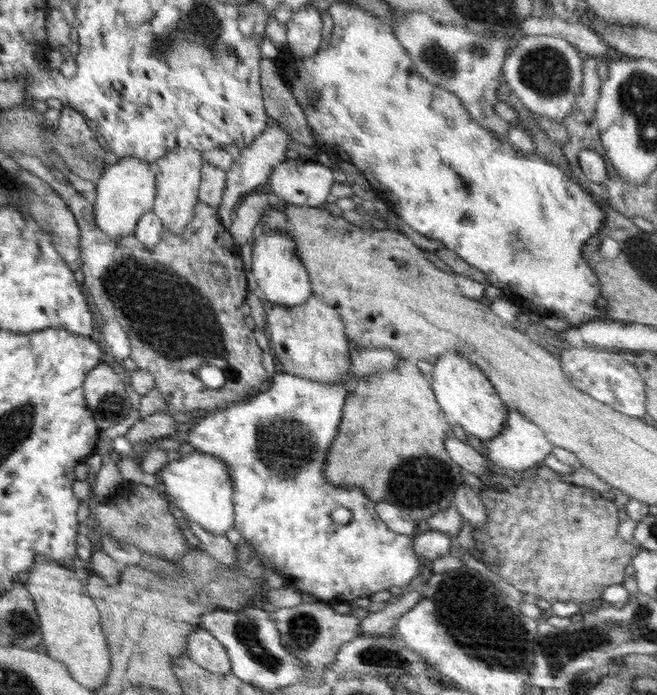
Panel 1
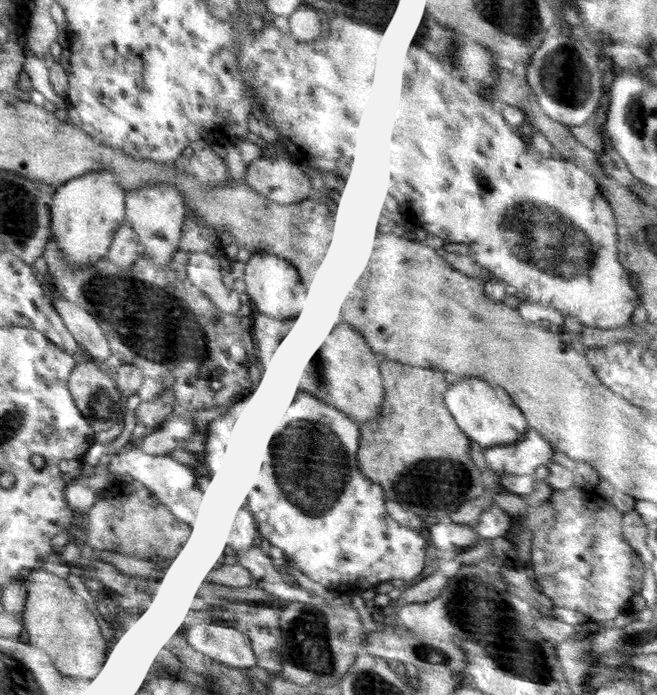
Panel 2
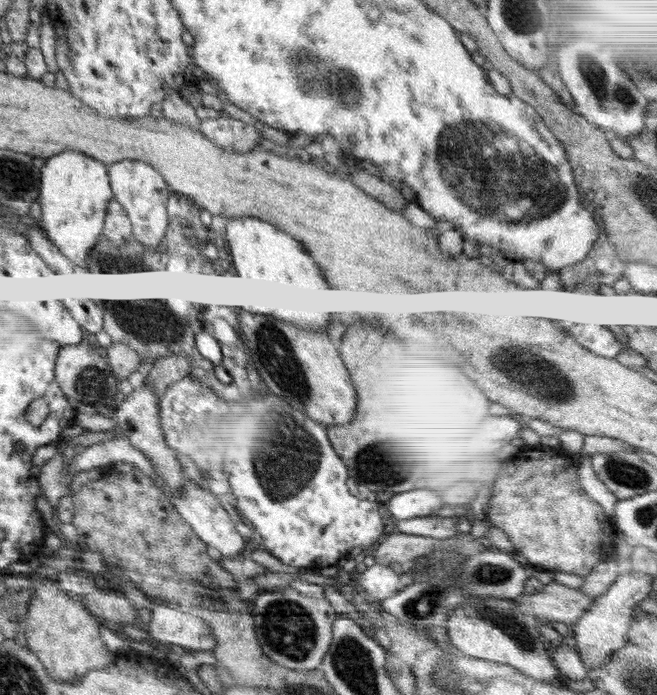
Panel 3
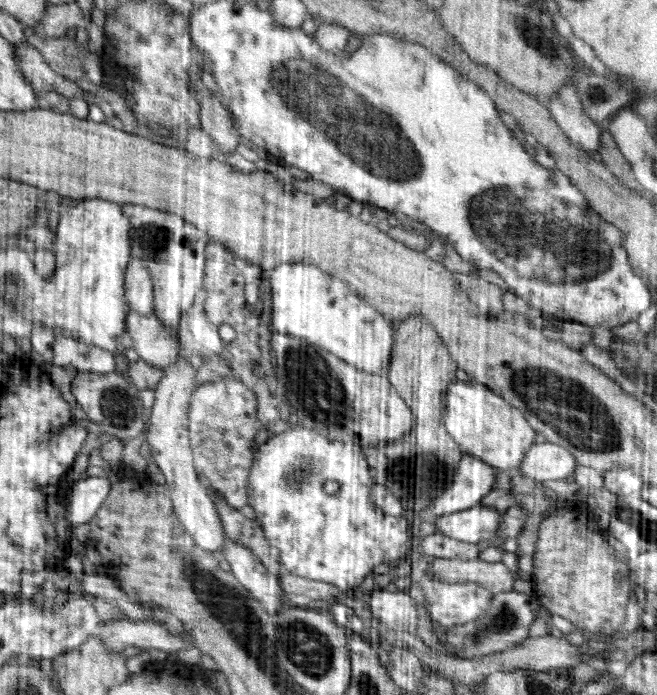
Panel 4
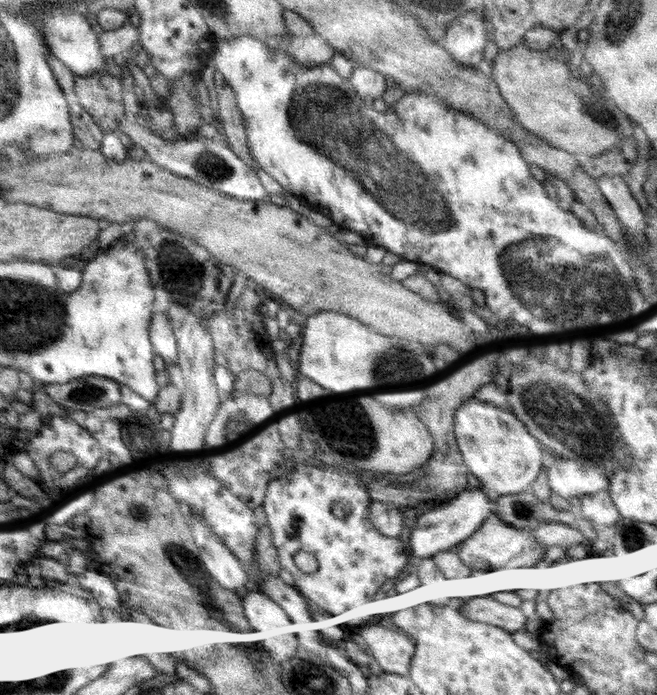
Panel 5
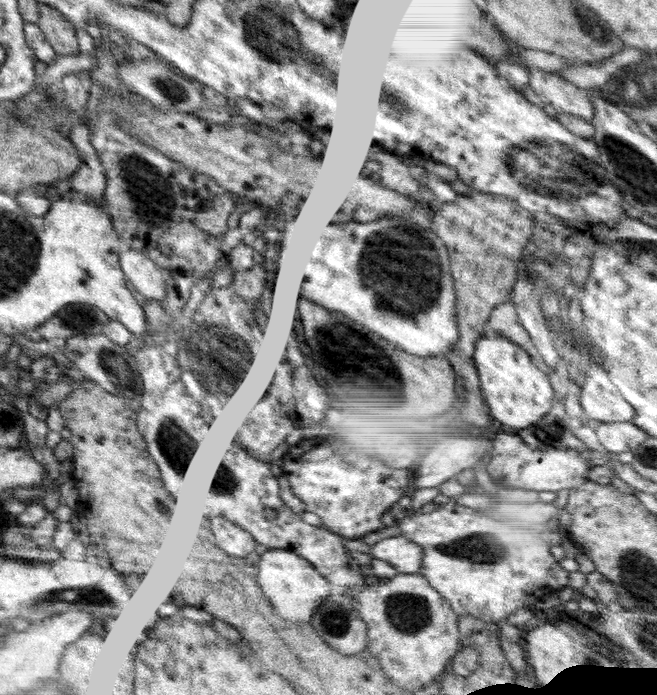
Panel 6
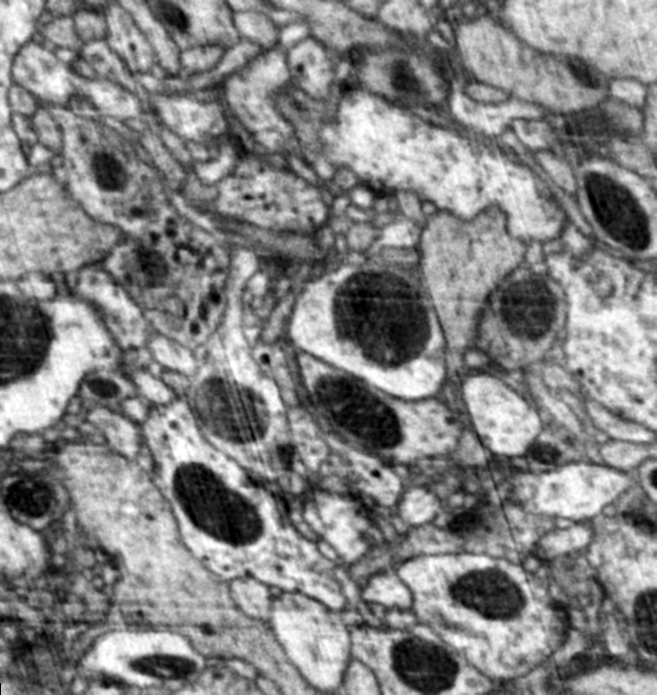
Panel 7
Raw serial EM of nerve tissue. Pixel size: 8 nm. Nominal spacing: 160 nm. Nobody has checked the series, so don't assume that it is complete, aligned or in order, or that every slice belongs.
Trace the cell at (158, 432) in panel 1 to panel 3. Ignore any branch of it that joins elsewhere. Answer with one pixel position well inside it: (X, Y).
(173, 369)

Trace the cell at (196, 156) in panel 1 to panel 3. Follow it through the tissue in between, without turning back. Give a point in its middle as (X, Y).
(142, 191)

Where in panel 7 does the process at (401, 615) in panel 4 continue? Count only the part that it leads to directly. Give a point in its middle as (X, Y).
(389, 590)

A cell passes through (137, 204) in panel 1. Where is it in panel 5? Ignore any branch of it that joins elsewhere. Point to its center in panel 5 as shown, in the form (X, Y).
(13, 314)

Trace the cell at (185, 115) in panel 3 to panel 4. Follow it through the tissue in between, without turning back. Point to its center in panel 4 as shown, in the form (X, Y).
(216, 121)

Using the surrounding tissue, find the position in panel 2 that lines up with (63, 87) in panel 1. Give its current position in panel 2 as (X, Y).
(46, 84)

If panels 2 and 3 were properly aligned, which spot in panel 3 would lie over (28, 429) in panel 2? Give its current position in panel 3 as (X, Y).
(11, 414)

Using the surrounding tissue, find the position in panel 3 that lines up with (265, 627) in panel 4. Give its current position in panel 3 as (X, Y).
(255, 617)

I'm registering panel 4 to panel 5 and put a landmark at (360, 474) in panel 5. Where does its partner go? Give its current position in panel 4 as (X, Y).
(351, 453)

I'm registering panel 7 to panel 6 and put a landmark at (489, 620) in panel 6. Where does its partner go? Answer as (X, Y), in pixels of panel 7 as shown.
(507, 670)

